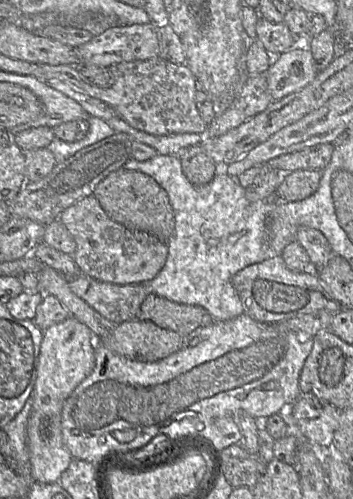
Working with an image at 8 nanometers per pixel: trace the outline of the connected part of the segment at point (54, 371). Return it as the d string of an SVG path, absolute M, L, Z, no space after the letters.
M73 316L44 331L27 422L27 447L34 481L57 482L73 459L62 439L61 410L66 398L95 366L95 338L91 330Z

